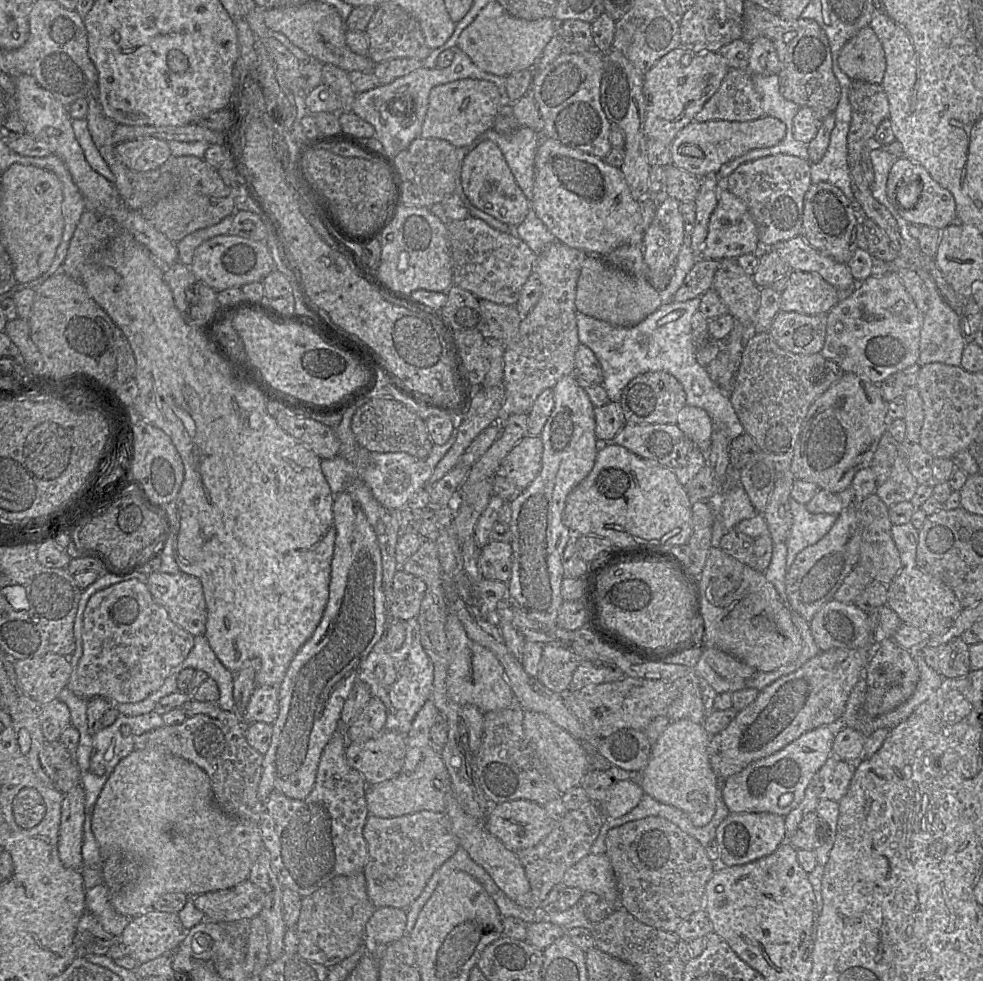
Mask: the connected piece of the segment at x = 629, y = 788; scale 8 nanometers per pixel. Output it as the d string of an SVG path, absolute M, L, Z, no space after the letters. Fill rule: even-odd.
M637 781L614 782L601 802L602 810L607 818L620 818L634 809L643 795L644 792Z

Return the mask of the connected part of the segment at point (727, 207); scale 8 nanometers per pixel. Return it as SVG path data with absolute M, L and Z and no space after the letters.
M722 188L717 208L711 216L701 259L718 261L737 259L747 254L758 254L761 250L758 229L746 204L727 189Z

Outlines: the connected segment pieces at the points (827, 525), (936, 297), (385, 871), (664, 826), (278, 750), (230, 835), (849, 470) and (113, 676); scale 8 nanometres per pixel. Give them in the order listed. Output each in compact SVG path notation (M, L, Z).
M792 497L790 508L793 523L786 540L787 570L794 563L797 555L826 536L838 519L838 515L833 514L812 514L807 510L806 505L795 501Z
M924 269L915 272L925 282L930 294L930 307L924 314L924 323L920 333L920 366L940 362L952 366L962 365L962 354L967 345L960 330L961 317L942 299L931 275Z
M420 811L399 817L368 816L363 829L368 858L364 867L367 895L375 908L407 910L433 873L460 847L445 813Z
M645 817L609 830L605 844L605 854L611 862L617 882L620 907L637 920L657 929L675 932L690 915L703 910L706 884L720 864L711 861L705 847L675 824L663 817Z
M342 492L335 495L333 517L336 538L331 563L329 599L313 635L293 657L284 679L278 686L279 712L272 723L271 743L263 755L263 771L258 786L258 797L263 803L274 790L297 800L310 794L321 755L331 737L339 731L341 711L358 679L361 664L393 621L388 614L383 587L381 551L366 515L349 493Z
M151 748L135 750L117 763L90 809L89 829L103 861L111 856L122 856L137 863L137 877L117 890L110 890L113 909L130 919L150 911L164 894L183 893L195 897L227 890L246 881L265 848L260 824L228 817L216 806L205 771L181 757Z
M845 373L809 408L795 447L792 473L796 479L813 482L822 490L832 493L844 491L851 487L857 472L871 466L881 437L888 430L889 423L888 403L882 397L880 385L854 373Z
M130 579L94 593L83 613L83 653L77 664L79 696L84 699L102 697L114 704L136 703L157 691L174 667L188 656L194 636L176 625L166 609L157 604L145 583Z

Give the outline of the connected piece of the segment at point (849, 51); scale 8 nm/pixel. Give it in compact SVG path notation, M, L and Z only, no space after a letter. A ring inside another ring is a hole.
M870 26L859 30L843 45L838 64L851 80L882 84L886 68L884 49Z

